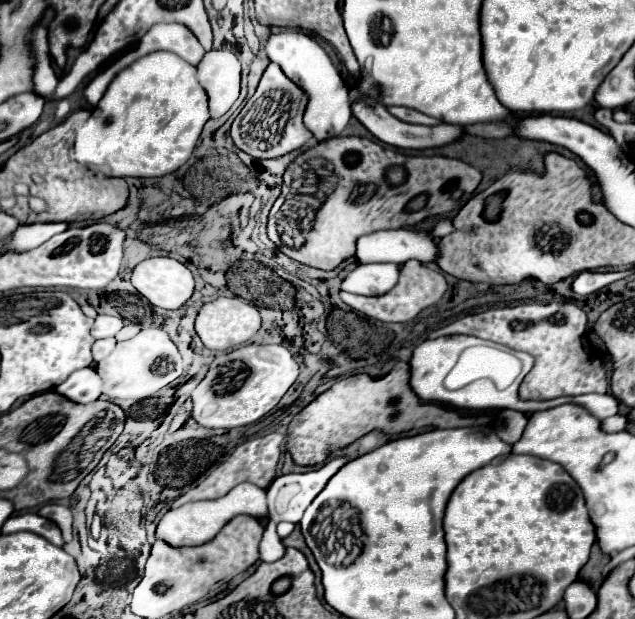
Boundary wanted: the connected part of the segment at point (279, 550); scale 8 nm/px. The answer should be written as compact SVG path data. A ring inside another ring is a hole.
M267 525L261 539L261 561L277 561L285 555L285 545L275 533L275 525Z

